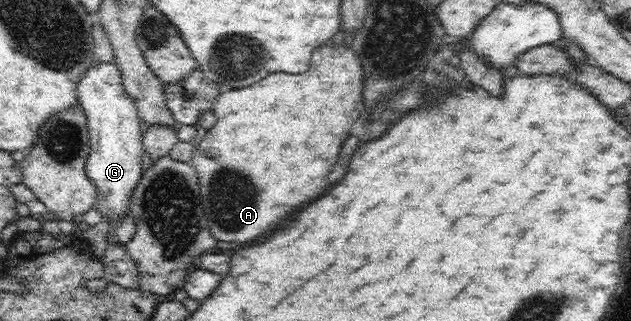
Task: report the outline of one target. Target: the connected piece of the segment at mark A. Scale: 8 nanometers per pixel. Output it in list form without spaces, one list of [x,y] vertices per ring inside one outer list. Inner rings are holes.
[[[322,44],[314,50],[312,54],[312,62],[310,62],[310,70],[304,74],[284,74],[284,72],[275,72],[262,78],[258,82],[238,88],[234,90],[222,89],[217,96],[213,105],[212,112],[217,118],[213,128],[207,130],[205,137],[199,142],[194,149],[193,157],[190,160],[192,166],[197,170],[199,176],[199,185],[201,190],[201,203],[205,215],[207,216],[207,224],[212,236],[216,240],[226,240],[226,242],[254,242],[264,230],[268,230],[272,224],[280,224],[282,220],[286,220],[288,216],[292,216],[296,210],[300,210],[300,204],[308,204],[312,200],[316,200],[320,194],[326,192],[328,188],[328,174],[332,170],[332,166],[338,160],[340,148],[344,144],[344,140],[350,136],[354,122],[360,118],[362,110],[364,110],[364,102],[362,102],[362,88],[364,88],[364,70],[360,58],[354,54],[354,50],[346,44],[340,46],[330,46],[330,44]]]

